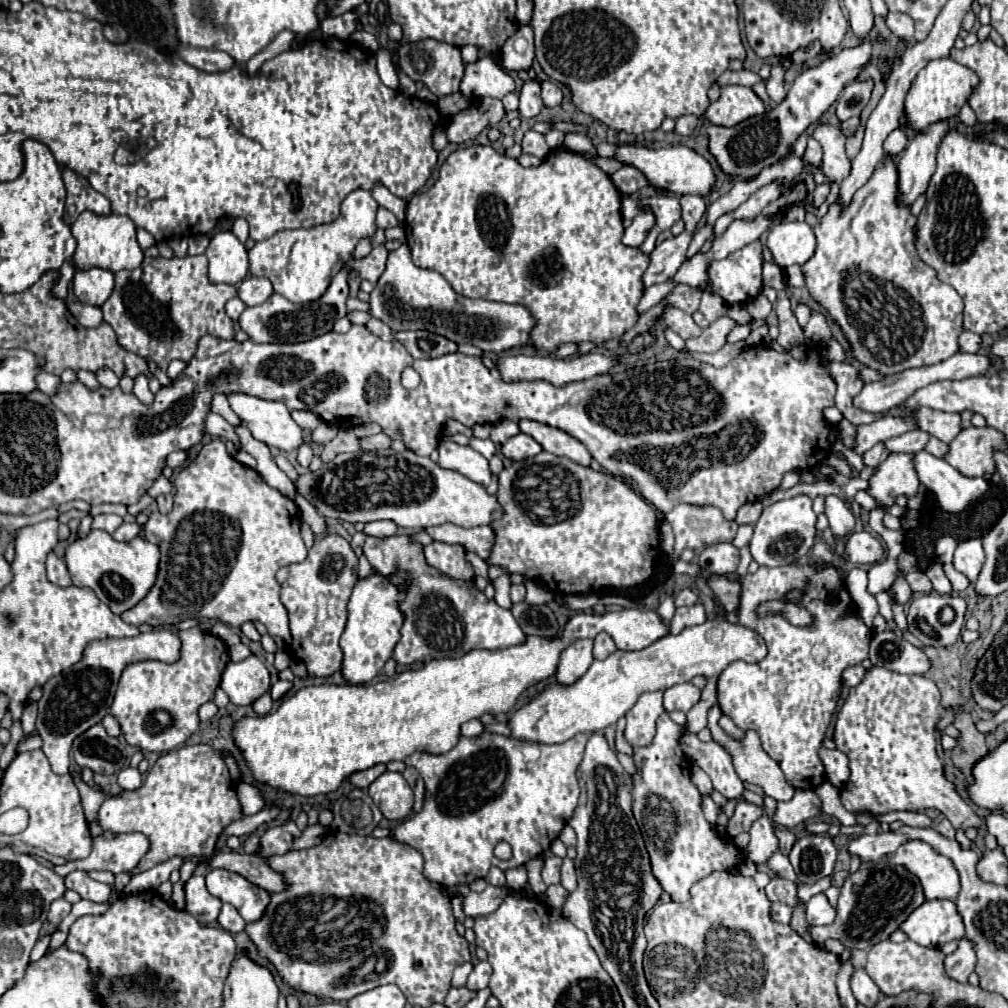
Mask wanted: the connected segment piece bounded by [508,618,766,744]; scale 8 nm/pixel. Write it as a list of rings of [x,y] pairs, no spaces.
[[[722,618],[686,628],[678,636],[668,634],[658,642],[664,644],[656,646],[654,642],[642,652],[616,650],[606,660],[594,660],[588,672],[570,686],[554,682],[512,714],[508,720],[510,738],[538,744],[562,744],[580,732],[592,734],[616,724],[618,718],[636,704],[640,694],[664,691],[676,684],[689,682],[694,676],[706,676],[708,684],[702,690],[700,701],[686,714],[686,730],[696,734],[706,728],[706,712],[716,704],[716,680],[720,672],[734,660],[760,662],[766,656],[766,644],[756,632],[740,624],[730,624]]]

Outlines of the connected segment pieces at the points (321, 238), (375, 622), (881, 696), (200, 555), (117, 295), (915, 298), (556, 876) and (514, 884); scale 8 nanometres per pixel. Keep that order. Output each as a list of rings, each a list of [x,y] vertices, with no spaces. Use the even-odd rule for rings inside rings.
[[[354,190],[340,204],[340,216],[330,224],[320,224],[314,228],[298,228],[298,230],[282,230],[270,236],[268,240],[256,242],[252,250],[248,250],[250,274],[264,276],[272,282],[274,292],[282,294],[286,300],[302,304],[318,300],[334,274],[340,272],[342,264],[352,256],[354,246],[360,238],[372,238],[376,232],[376,210],[378,202],[372,198],[368,190]]]
[[[376,572],[366,580],[358,580],[354,586],[348,602],[346,630],[340,636],[340,648],[344,654],[340,674],[348,684],[368,684],[382,672],[384,662],[392,656],[394,644],[400,640],[400,626],[404,616],[398,610],[398,602],[402,598],[404,592]]]
[[[870,668],[864,680],[850,690],[848,700],[844,702],[834,730],[836,748],[842,750],[850,758],[850,780],[840,790],[840,800],[848,812],[858,812],[858,824],[872,822],[870,816],[862,814],[864,810],[872,814],[886,814],[894,810],[910,810],[920,812],[926,808],[940,810],[954,828],[980,828],[982,820],[974,814],[974,810],[962,800],[956,792],[956,786],[946,778],[944,766],[936,752],[936,708],[940,704],[940,692],[932,680],[926,676],[904,676],[890,672],[886,668]]]
[[[212,440],[204,444],[200,454],[188,464],[174,480],[176,496],[170,514],[152,514],[144,524],[144,536],[148,542],[160,546],[160,572],[158,580],[148,592],[148,596],[122,614],[122,620],[140,626],[170,626],[184,618],[208,618],[218,620],[228,626],[242,626],[244,622],[260,620],[276,646],[282,650],[290,644],[290,624],[288,612],[280,602],[280,586],[276,582],[276,572],[282,566],[304,562],[306,546],[300,538],[300,512],[298,506],[282,496],[278,490],[270,488],[254,470],[238,464],[228,452],[222,440]]]
[[[206,256],[186,258],[144,258],[136,270],[116,272],[116,288],[104,302],[104,322],[108,322],[122,348],[154,360],[162,370],[172,360],[188,362],[196,352],[198,338],[210,334],[232,340],[234,322],[226,316],[224,304],[238,292],[230,284],[212,284],[208,280]]]
[[[886,154],[882,158],[882,164],[878,164],[878,168],[874,170],[874,176],[870,176],[870,180],[852,196],[852,202],[848,206],[842,208],[836,200],[830,204],[828,212],[816,222],[814,234],[818,246],[814,256],[806,264],[802,264],[802,274],[810,298],[816,300],[842,328],[844,338],[850,342],[852,356],[882,376],[890,376],[908,368],[938,364],[950,358],[952,354],[960,352],[958,336],[964,330],[962,296],[952,286],[940,282],[936,272],[918,258],[918,250],[914,244],[916,216],[910,214],[910,206],[898,204],[898,196],[900,192],[896,160]]]
[[[552,856],[546,860],[544,870],[542,870],[542,878],[544,878],[546,886],[560,884],[560,866],[562,866],[562,858],[558,858],[558,856]]]
[[[518,866],[518,868],[508,868],[506,870],[506,886],[514,892],[522,892],[528,884],[528,872],[526,866]]]

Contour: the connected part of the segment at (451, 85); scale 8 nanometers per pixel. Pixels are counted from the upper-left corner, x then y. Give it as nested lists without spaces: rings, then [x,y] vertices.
[[[422,40],[416,44],[398,46],[400,54],[400,68],[414,80],[424,82],[432,94],[438,98],[460,92],[460,80],[464,76],[464,62],[460,58],[460,50],[456,46],[438,42],[438,40]]]

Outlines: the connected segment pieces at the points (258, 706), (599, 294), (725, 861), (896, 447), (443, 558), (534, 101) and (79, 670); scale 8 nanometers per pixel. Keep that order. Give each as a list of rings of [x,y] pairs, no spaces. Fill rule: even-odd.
[[[266,692],[264,696],[260,696],[260,698],[252,704],[252,708],[254,708],[254,712],[256,712],[256,714],[268,714],[272,706],[274,706],[274,702],[272,702],[272,698],[270,698],[270,694],[268,694],[268,692]]]
[[[472,144],[468,148],[454,150],[446,162],[438,170],[438,180],[426,190],[418,192],[410,198],[408,210],[406,210],[406,242],[412,250],[412,260],[420,268],[432,268],[440,272],[448,284],[454,288],[454,292],[466,296],[466,298],[482,298],[482,300],[494,300],[504,304],[522,304],[536,320],[536,326],[530,330],[530,346],[544,352],[554,352],[560,344],[572,342],[594,342],[596,348],[614,352],[622,344],[622,334],[628,332],[638,322],[638,302],[644,294],[642,274],[648,268],[648,254],[644,254],[640,248],[630,248],[622,244],[622,212],[620,212],[620,192],[612,184],[610,176],[604,174],[598,166],[594,166],[590,160],[582,158],[580,154],[566,152],[564,148],[558,148],[546,156],[546,160],[536,168],[522,168],[516,160],[502,156],[502,162],[498,164],[498,152],[492,146],[480,146]],[[498,176],[502,176],[504,184],[498,184]]]
[[[664,712],[658,718],[652,744],[634,748],[636,774],[632,776],[634,818],[644,836],[654,876],[674,902],[686,902],[690,898],[690,888],[698,880],[710,876],[714,870],[734,870],[742,858],[732,840],[718,836],[704,818],[702,794],[690,780],[692,764],[678,744],[682,732],[684,726],[672,722]]]
[[[914,430],[914,432],[906,432],[902,436],[896,436],[896,438],[890,438],[884,442],[886,450],[888,452],[904,452],[904,454],[914,454],[914,452],[920,452],[924,450],[926,442],[928,442],[930,434],[928,432],[922,432],[922,430]]]
[[[432,542],[430,546],[424,548],[426,562],[430,566],[436,566],[444,574],[452,578],[462,578],[462,580],[472,580],[474,572],[472,566],[464,560],[464,548],[454,544],[444,544],[444,542]]]
[[[534,80],[526,82],[520,92],[520,108],[518,108],[520,116],[522,118],[536,118],[542,108],[544,108],[544,104],[540,98],[540,84]]]
[[[156,628],[148,634],[138,634],[134,638],[110,638],[110,640],[94,640],[84,648],[82,660],[58,676],[50,678],[42,686],[42,698],[38,700],[38,720],[36,732],[42,738],[44,754],[50,760],[50,766],[56,774],[68,774],[70,766],[70,748],[74,738],[102,722],[102,718],[110,712],[114,690],[120,680],[122,670],[128,664],[142,660],[160,660],[172,664],[180,658],[180,638],[176,632],[168,628]]]

